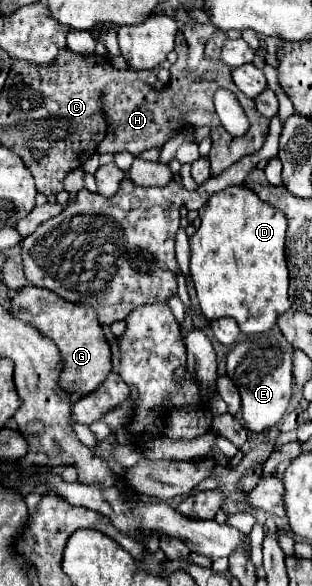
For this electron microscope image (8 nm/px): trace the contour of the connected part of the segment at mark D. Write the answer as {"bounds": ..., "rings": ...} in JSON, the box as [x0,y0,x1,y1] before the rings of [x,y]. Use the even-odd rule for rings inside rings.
{"bounds":[189,185,291,335],"rings":[[[241,185],[211,195],[199,217],[201,225],[189,245],[191,275],[203,315],[209,321],[233,317],[247,335],[269,331],[277,317],[291,309],[285,256],[287,218]]]}

